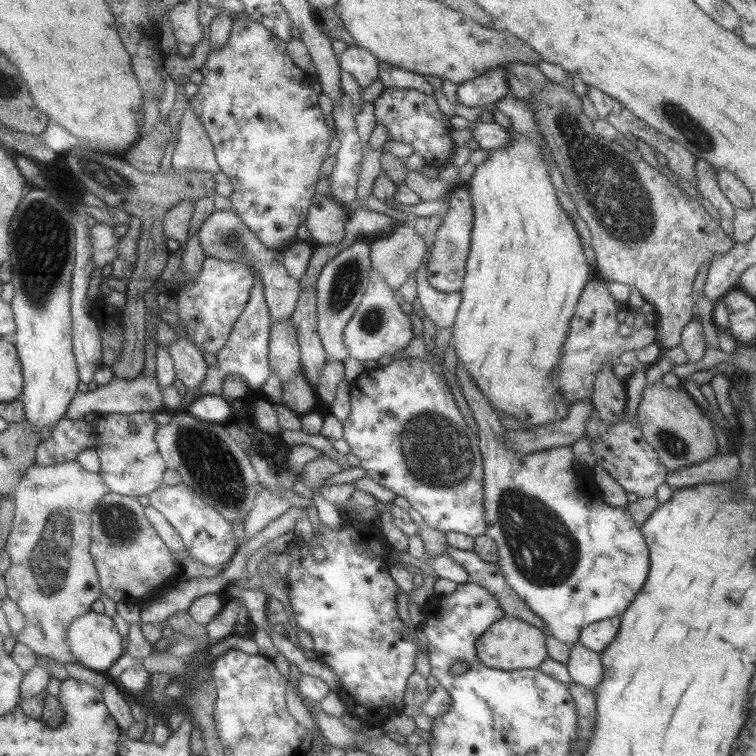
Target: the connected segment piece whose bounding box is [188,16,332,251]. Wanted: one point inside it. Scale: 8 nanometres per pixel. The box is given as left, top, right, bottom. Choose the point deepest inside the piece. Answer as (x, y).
(268, 135)

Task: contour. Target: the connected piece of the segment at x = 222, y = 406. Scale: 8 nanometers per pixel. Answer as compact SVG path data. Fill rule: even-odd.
M201 395L195 398L186 411L191 417L210 425L227 423L232 417L231 406L220 395Z

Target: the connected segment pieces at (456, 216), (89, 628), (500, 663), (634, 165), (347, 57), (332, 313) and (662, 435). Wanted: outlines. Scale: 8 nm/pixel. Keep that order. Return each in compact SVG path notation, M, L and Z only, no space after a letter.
M467 184L456 185L450 192L450 211L433 234L433 246L426 264L426 281L439 292L460 291L471 242L473 210Z
M91 610L86 614L77 616L66 628L65 641L73 664L106 674L111 664L125 652L114 623L104 613L97 614Z
M504 616L499 621L493 622L476 639L476 658L488 668L497 670L538 669L539 664L548 658L544 634L539 628L523 620Z
M507 62L500 66L507 71L508 94L531 105L533 121L561 172L577 214L589 229L598 277L605 282L619 282L636 288L644 302L652 304L653 312L658 315L655 326L657 343L662 350L677 349L681 330L691 321L695 311L691 288L699 268L709 265L713 256L725 254L733 246L733 239L723 233L695 198L679 193L674 184L661 174L661 168L656 170L645 164L632 147L623 148L617 140L611 142L597 137L592 121L583 112L582 102L573 94L569 84L552 82L536 65Z
M348 46L338 54L338 65L356 80L359 97L378 78L378 61L372 52L359 46Z
M358 237L351 245L341 248L331 261L328 261L315 282L315 313L317 313L317 332L327 354L327 359L343 363L347 349L343 345L343 328L353 316L368 283L370 268L370 243L364 237Z
M663 380L646 384L638 404L635 419L639 423L639 429L666 469L679 470L683 466L699 464L717 454L717 442L711 423L683 386L667 388Z

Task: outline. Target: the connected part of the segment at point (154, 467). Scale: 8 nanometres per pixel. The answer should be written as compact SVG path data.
M137 412L129 416L103 413L92 418L97 440L94 450L98 454L98 474L109 492L128 497L147 496L163 485L161 481L166 470L165 461L158 453L153 432L158 424L151 412Z

